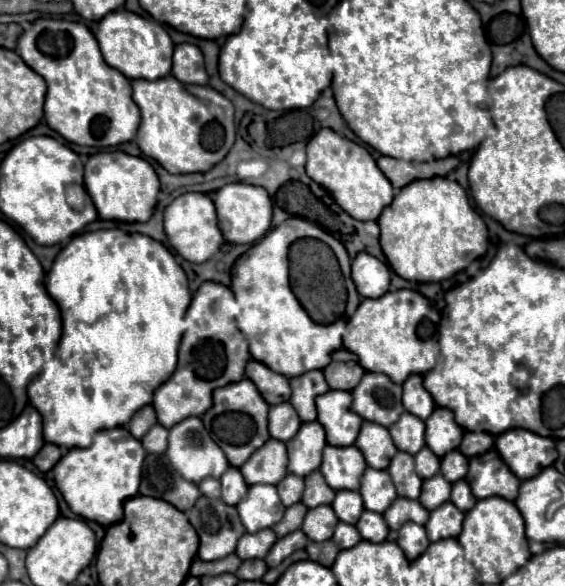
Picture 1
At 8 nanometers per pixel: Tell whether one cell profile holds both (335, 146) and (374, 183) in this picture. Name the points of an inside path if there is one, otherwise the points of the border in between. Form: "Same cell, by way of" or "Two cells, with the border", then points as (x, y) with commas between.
Same cell, by way of (355, 149), (356, 164), (370, 183)

